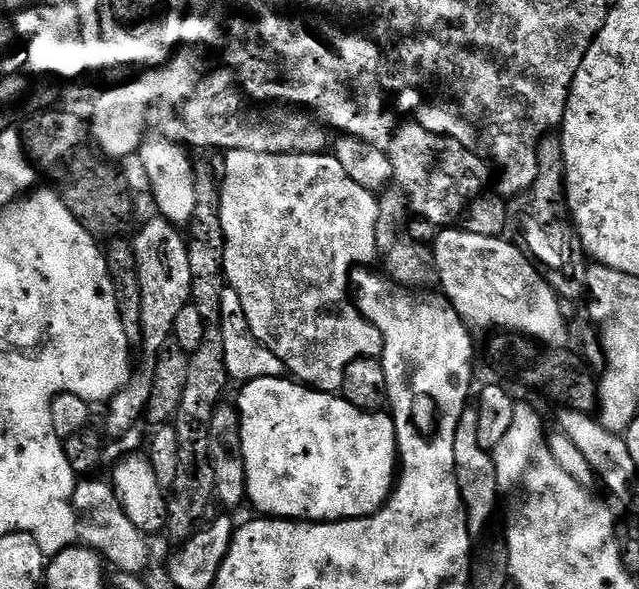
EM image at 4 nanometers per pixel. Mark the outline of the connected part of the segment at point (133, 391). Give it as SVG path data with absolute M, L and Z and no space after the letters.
M160 215L154 218L132 237L134 254L136 255L136 272L140 283L140 323L142 324L142 339L140 348L143 349L142 362L137 362L131 372L126 386L108 403L110 409L106 413L105 432L114 437L122 437L147 412L150 398L155 396L154 372L158 369L158 352L171 340L174 324L184 311L186 305L191 304L192 267L188 267L187 238L179 226L164 220Z

